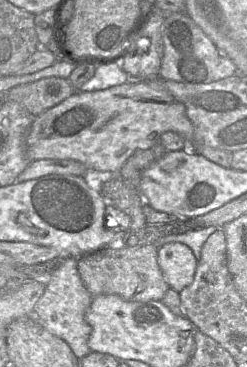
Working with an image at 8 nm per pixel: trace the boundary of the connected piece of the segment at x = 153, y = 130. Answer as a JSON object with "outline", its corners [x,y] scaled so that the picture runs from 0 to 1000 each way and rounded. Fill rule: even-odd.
{"outline":[[[522,218],[417,245],[304,251],[146,316],[105,379],[109,425],[121,439],[287,433],[348,450],[360,469],[482,471],[543,414],[603,406],[676,357],[745,371],[761,395],[846,439],[935,458],[935,417],[830,392],[789,401],[789,349],[745,283],[660,243],[652,226],[579,218]]]}

